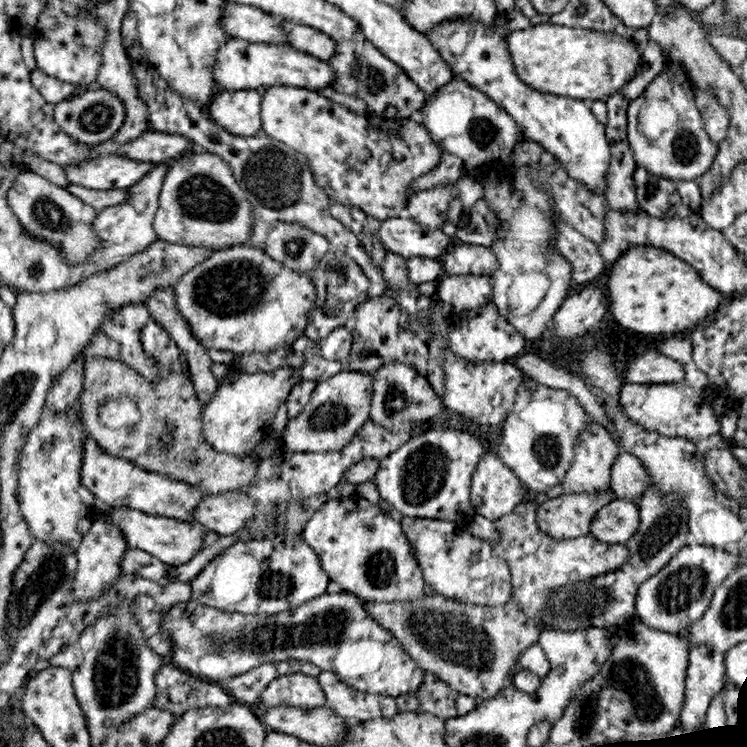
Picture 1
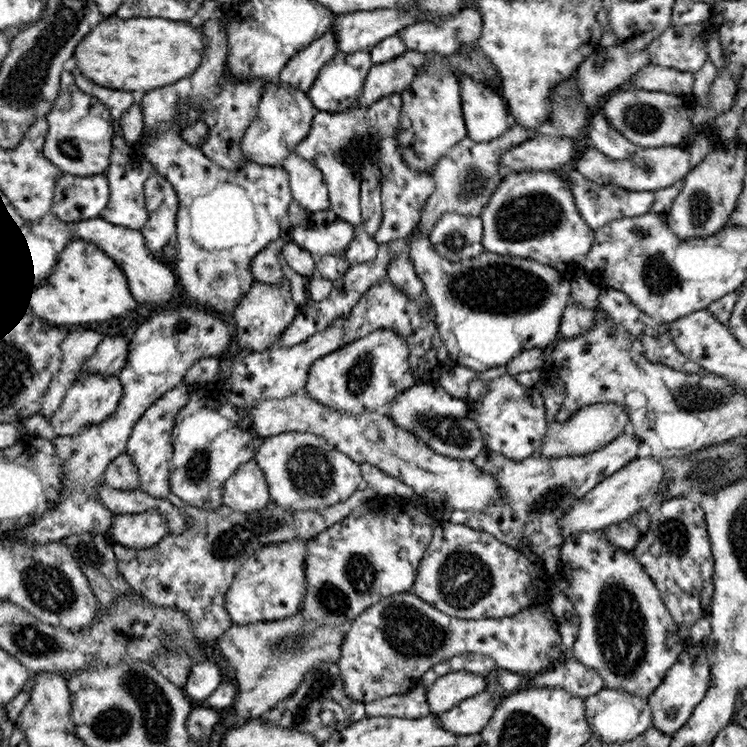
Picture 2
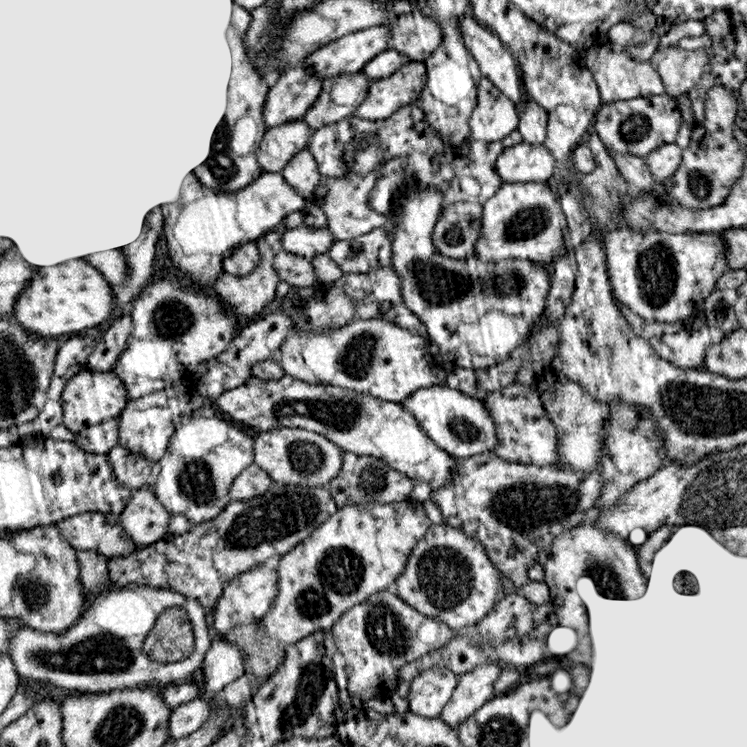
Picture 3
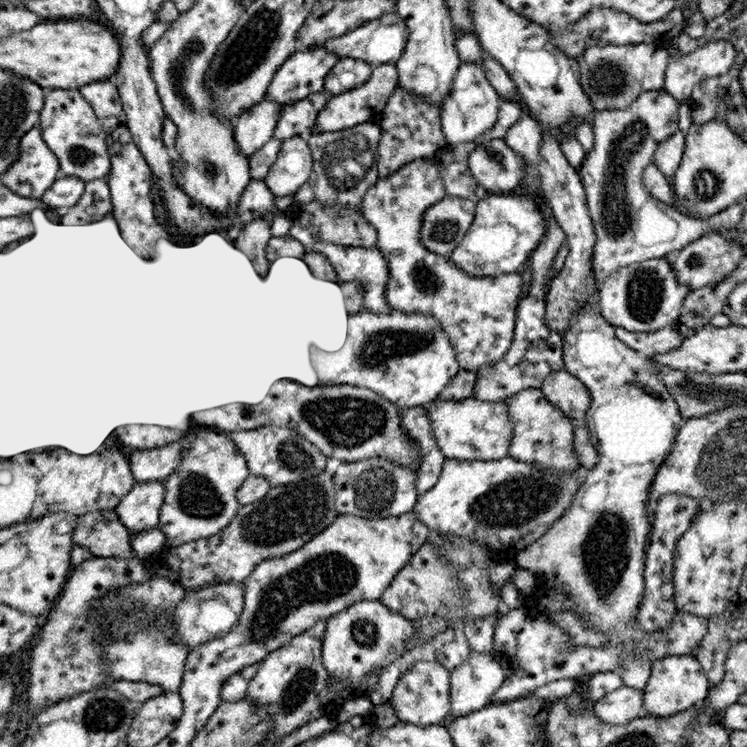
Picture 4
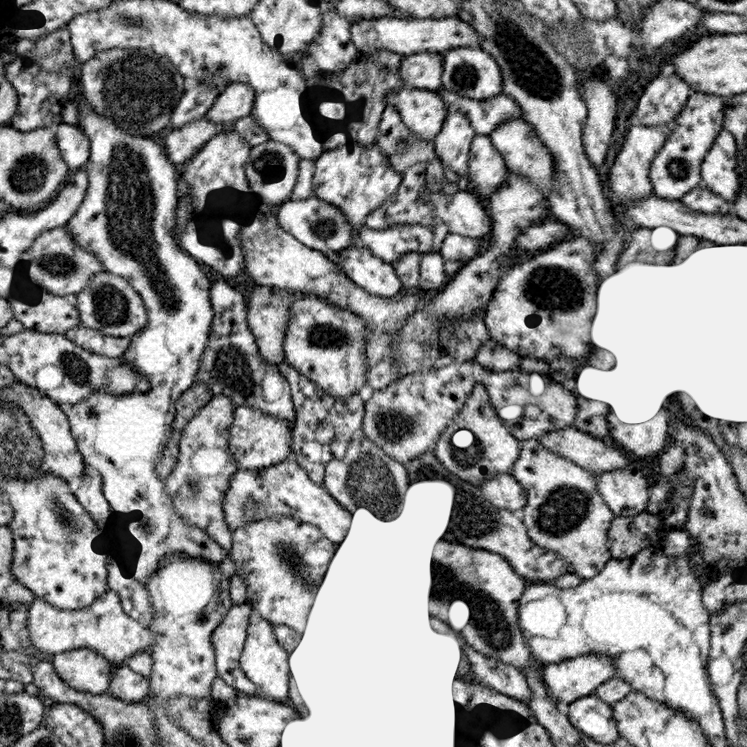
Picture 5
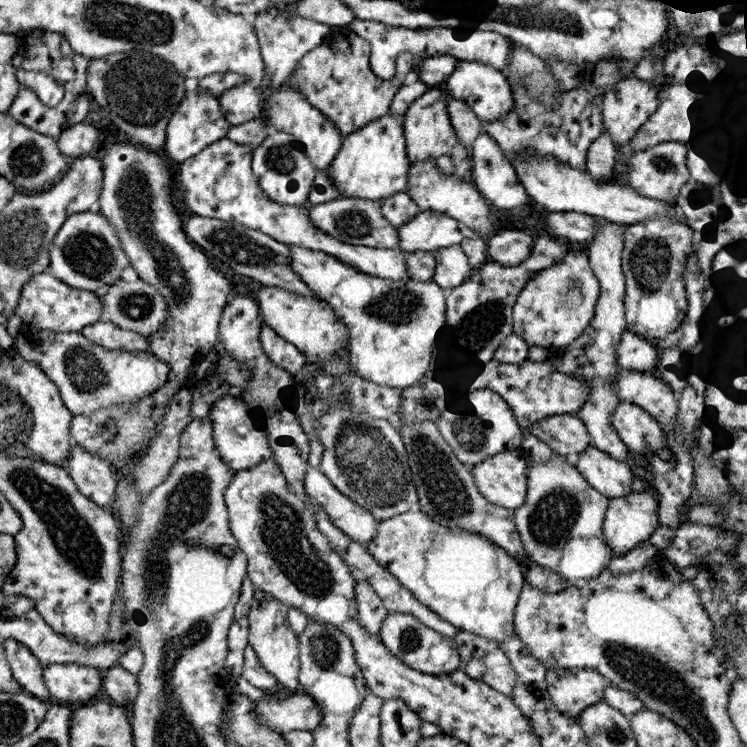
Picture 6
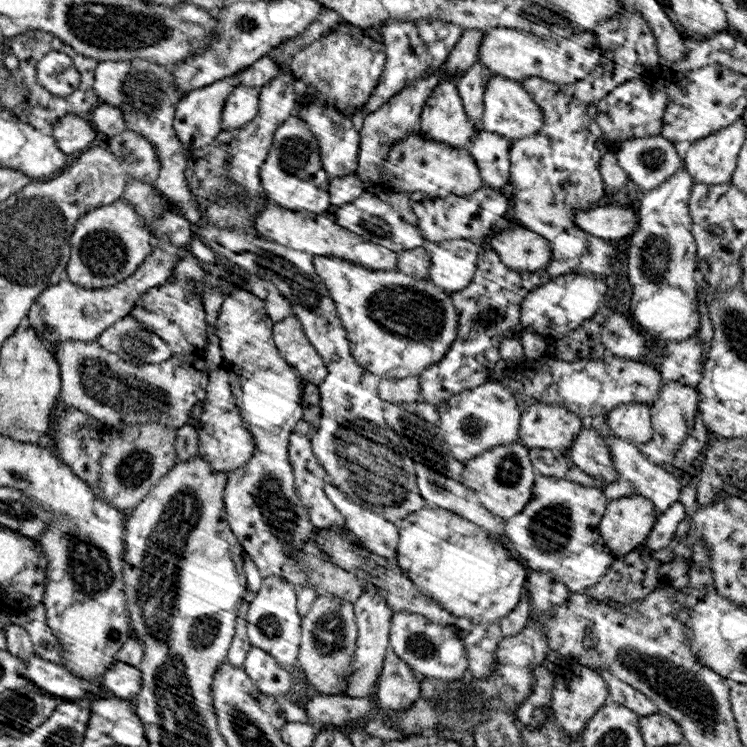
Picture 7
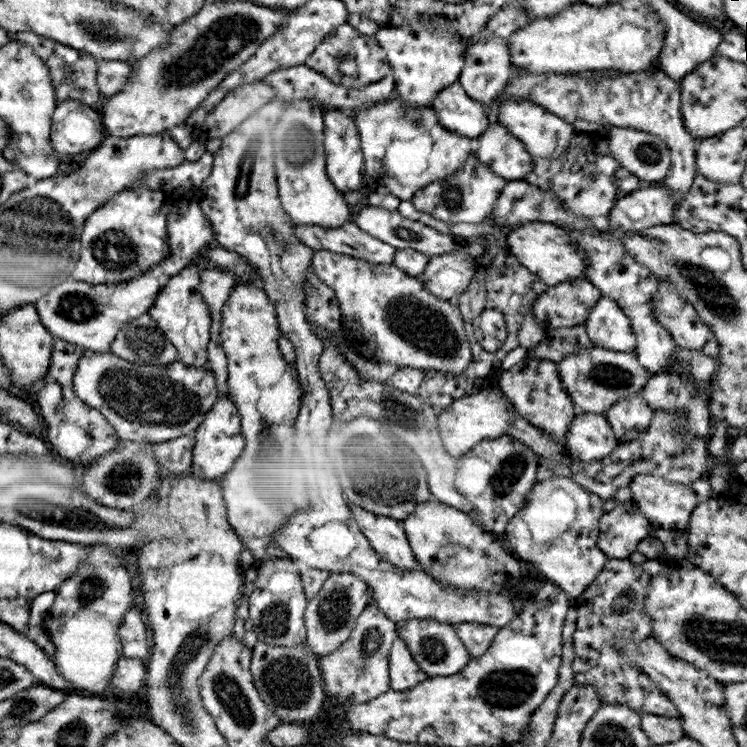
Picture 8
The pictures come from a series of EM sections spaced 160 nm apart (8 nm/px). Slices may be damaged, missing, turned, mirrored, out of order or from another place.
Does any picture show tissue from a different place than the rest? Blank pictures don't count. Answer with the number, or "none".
none

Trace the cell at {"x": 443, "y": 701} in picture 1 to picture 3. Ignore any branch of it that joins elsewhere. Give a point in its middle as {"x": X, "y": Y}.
{"x": 303, "y": 699}

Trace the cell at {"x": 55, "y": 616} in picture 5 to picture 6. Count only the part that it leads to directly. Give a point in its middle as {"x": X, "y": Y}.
{"x": 49, "y": 648}

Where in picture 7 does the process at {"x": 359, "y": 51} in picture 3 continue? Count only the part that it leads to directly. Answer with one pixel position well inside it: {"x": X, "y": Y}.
{"x": 508, "y": 110}

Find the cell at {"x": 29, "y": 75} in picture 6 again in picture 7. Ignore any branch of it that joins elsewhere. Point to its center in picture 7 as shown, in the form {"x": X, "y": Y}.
{"x": 56, "y": 73}

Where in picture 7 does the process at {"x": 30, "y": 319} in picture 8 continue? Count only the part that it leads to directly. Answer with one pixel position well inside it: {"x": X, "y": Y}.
{"x": 27, "y": 382}

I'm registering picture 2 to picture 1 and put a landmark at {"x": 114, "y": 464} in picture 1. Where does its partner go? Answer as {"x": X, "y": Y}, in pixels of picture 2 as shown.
{"x": 626, "y": 442}

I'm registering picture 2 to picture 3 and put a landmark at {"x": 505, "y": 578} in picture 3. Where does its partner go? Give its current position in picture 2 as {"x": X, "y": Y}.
{"x": 512, "y": 576}

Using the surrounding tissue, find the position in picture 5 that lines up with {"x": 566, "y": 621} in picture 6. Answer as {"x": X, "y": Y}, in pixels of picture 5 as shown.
{"x": 569, "y": 619}

